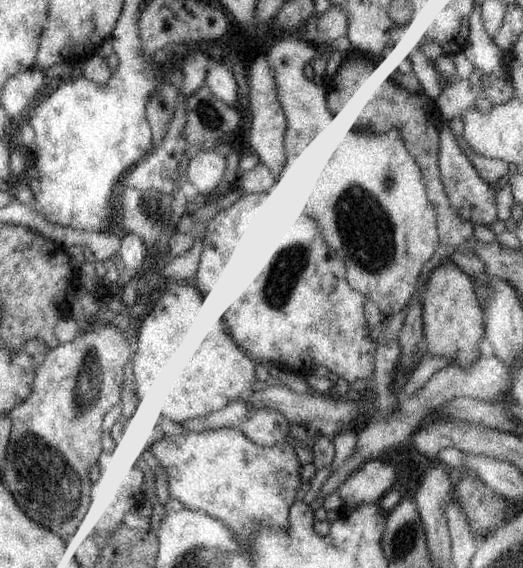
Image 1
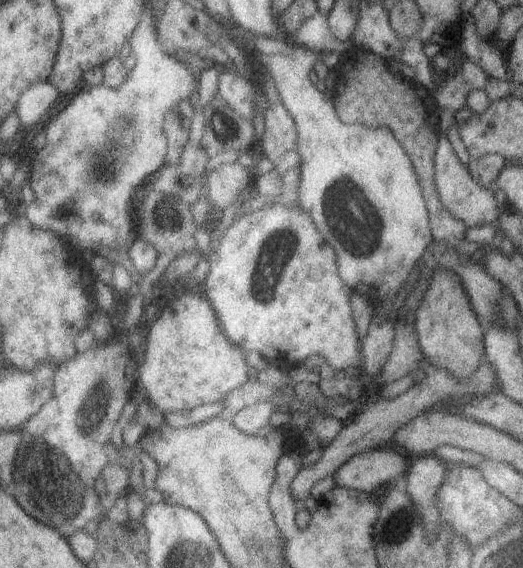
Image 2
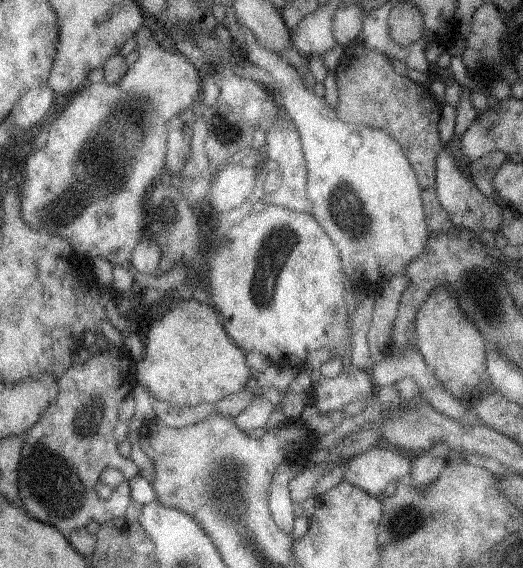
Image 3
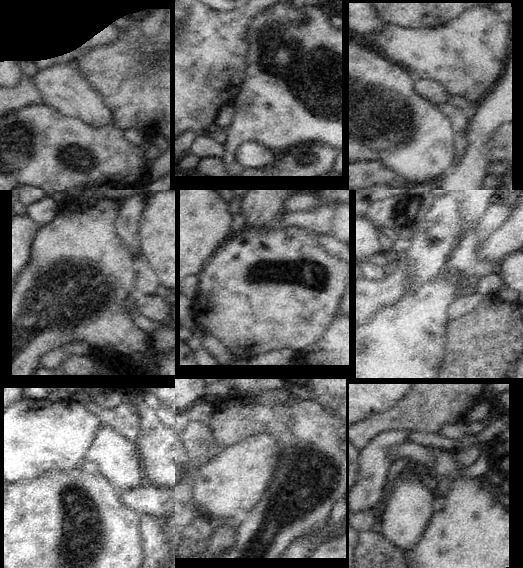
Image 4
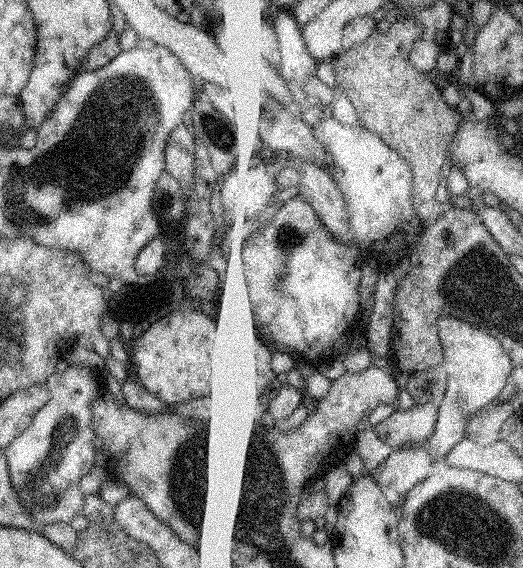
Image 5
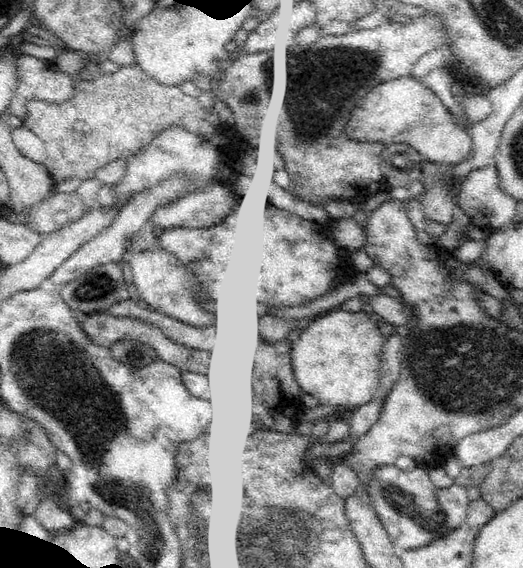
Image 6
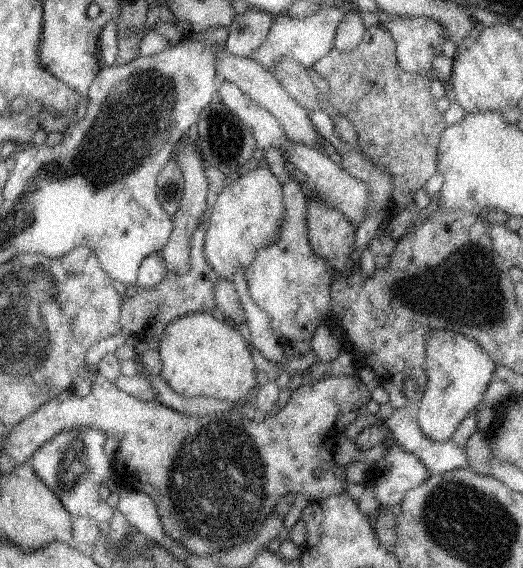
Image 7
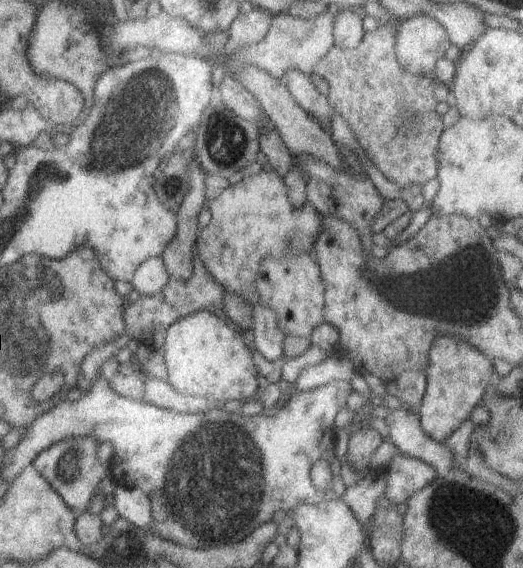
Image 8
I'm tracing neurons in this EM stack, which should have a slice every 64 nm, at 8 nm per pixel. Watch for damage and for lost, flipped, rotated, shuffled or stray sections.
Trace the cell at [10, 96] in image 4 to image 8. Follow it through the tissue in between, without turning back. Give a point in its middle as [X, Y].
[29, 523]

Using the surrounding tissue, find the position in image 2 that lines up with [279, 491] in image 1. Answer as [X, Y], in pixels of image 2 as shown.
[260, 479]

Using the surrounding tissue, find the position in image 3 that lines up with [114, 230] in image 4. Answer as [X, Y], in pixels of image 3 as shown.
[173, 426]

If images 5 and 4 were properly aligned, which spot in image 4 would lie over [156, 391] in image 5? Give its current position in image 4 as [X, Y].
[147, 221]

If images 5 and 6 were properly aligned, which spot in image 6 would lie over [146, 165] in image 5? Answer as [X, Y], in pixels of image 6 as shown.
[102, 367]

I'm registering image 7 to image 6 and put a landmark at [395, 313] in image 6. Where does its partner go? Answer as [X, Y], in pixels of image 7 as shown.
[259, 406]

